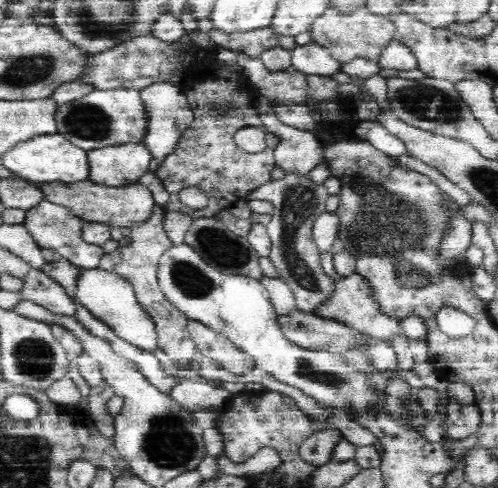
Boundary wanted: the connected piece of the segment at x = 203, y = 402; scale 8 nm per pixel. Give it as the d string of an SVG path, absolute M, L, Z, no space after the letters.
M190 374L180 379L169 393L170 398L190 412L220 409L231 395L232 393L222 386L216 387L195 379L192 381Z

